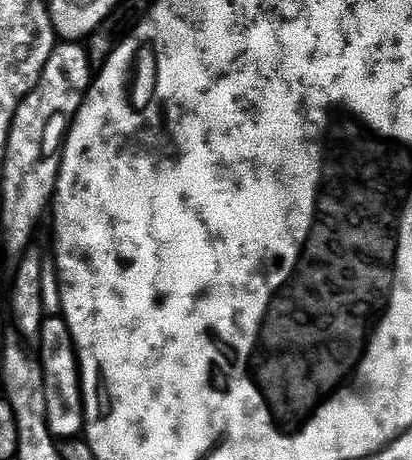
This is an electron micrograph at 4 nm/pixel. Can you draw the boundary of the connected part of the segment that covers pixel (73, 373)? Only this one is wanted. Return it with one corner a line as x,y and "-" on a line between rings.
46,316
41,336
39,360
45,371
47,387
47,424
58,439
77,439
85,428
85,398
81,395
81,367
77,363
77,349
73,346
73,336
64,316

